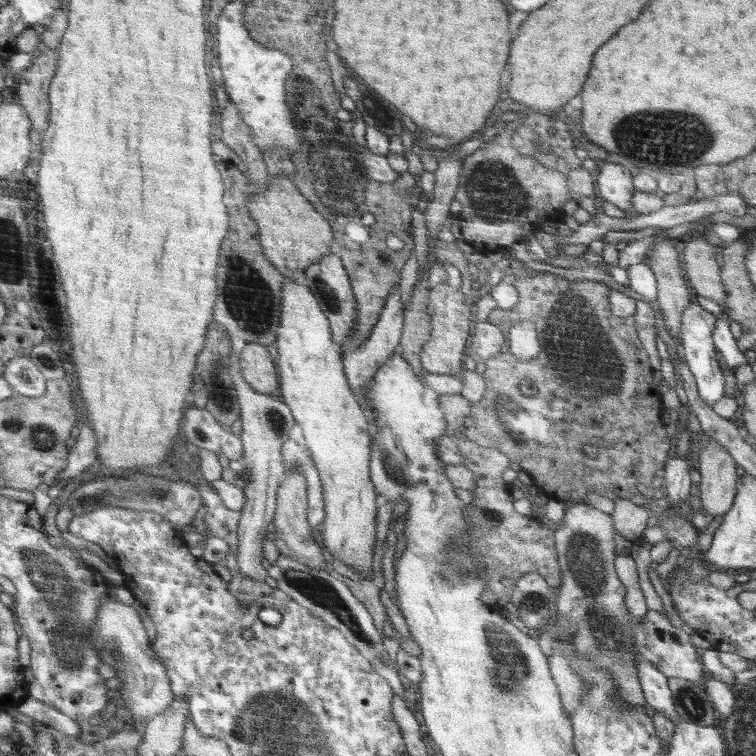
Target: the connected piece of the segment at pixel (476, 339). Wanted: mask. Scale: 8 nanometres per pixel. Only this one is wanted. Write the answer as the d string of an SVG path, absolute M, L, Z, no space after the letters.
M488 320L475 321L474 324L476 328L470 339L469 358L473 358L476 362L484 362L501 349L506 342L506 334Z

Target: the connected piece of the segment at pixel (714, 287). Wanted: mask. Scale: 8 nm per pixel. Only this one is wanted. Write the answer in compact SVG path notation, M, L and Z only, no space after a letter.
M703 232L685 244L681 259L685 278L697 294L714 300L723 308L727 292L724 292L725 286L720 282L716 250L712 244L708 244Z

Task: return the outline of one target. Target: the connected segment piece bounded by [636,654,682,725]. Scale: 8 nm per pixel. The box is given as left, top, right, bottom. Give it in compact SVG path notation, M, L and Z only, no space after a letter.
M640 654L636 657L637 673L640 674L645 700L652 709L665 714L674 725L681 722L675 709L675 702L671 694L668 677L658 670L650 661L646 661Z

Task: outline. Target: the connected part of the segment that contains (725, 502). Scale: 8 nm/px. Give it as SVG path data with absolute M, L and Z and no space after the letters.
M710 439L699 452L695 465L701 474L700 504L704 513L709 521L716 515L725 516L735 502L738 464L720 443Z

